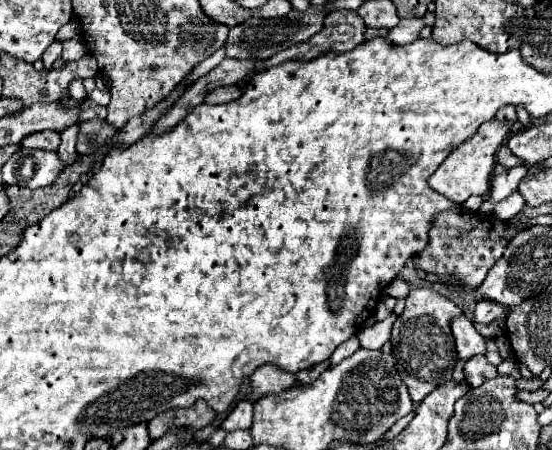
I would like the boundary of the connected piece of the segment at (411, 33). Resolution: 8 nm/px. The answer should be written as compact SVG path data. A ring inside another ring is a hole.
M415 17L415 19L401 19L397 27L393 27L387 35L387 39L391 43L399 43L399 45L407 45L413 43L415 39L419 39L419 31L425 27L423 17Z

